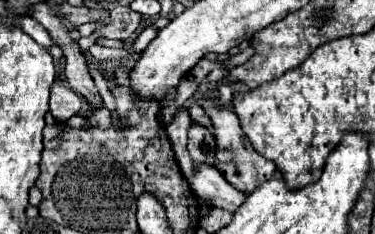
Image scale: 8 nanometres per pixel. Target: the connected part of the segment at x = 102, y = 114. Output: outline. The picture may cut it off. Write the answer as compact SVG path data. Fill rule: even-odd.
M100 107L100 109L93 110L86 119L93 127L107 129L111 125L110 111L106 107Z

